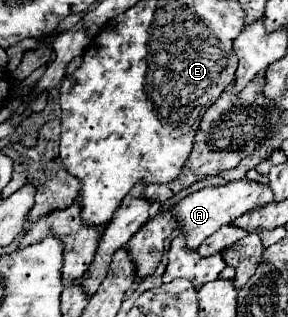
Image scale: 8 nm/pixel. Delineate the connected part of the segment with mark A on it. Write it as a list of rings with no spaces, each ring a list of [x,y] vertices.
[[[240,179],[240,181],[226,183],[222,187],[206,187],[206,189],[198,191],[198,193],[188,195],[186,199],[182,199],[180,203],[176,203],[172,207],[172,215],[178,221],[178,229],[186,237],[186,249],[196,251],[202,245],[202,241],[206,237],[210,237],[212,233],[216,233],[222,225],[230,225],[240,215],[250,213],[250,211],[254,211],[258,207],[266,207],[268,203],[272,203],[272,195],[270,195],[268,185],[260,185],[256,181]]]

